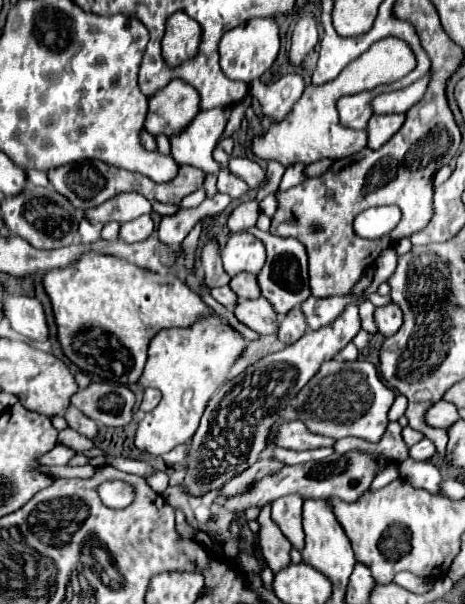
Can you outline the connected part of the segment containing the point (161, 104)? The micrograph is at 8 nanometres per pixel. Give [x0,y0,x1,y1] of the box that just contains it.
[146,78,200,138]

